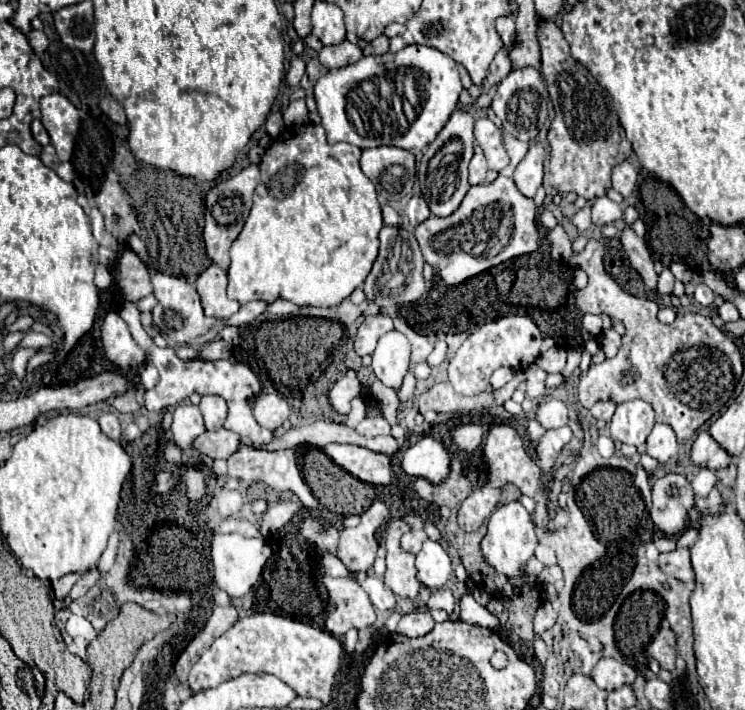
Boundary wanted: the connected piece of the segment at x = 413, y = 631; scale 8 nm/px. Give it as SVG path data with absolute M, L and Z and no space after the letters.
M408 613L402 615L398 623L398 633L406 637L422 637L430 633L434 627L434 619L428 613Z

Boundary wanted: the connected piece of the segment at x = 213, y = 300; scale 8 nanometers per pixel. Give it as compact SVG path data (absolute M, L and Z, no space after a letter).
M214 263L196 279L196 289L200 293L206 317L228 319L240 309L238 301L228 299L226 285L228 285L226 271L218 269L218 265Z

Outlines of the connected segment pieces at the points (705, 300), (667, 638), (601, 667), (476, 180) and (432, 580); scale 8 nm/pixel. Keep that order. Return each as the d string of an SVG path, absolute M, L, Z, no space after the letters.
M696 285L696 293L694 293L694 299L700 303L700 305L712 305L712 301L714 301L714 293L712 293L712 289L710 287L706 287L706 285Z
M664 623L660 627L658 635L648 645L646 653L648 653L648 657L656 659L662 669L674 671L674 661L676 661L676 649L674 649L674 645L676 645L676 635L668 627L668 623Z
M600 659L590 677L600 689L614 691L622 685L632 685L636 679L636 671L628 663L620 663L616 659Z
M476 147L474 151L474 157L470 161L470 185L480 185L486 181L486 171L488 171L488 165L486 165L486 157L482 155L482 149Z
M426 539L420 553L416 555L416 569L422 585L428 585L430 589L438 589L446 585L452 565L442 545L438 541Z

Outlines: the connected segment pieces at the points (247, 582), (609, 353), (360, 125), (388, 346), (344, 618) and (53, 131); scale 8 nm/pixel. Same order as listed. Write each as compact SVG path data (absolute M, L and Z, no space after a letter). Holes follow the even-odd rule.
M212 533L210 535L210 551L212 551L212 565L214 565L214 577L220 589L224 589L232 599L246 595L254 583L262 575L262 567L272 555L270 547L264 539L246 539L242 535L222 535Z
M606 329L600 333L598 343L600 343L602 351L606 353L606 357L614 357L620 349L620 335L614 329Z
M406 45L398 53L364 55L352 65L330 69L314 85L318 113L330 145L344 141L360 149L394 145L406 151L424 149L436 139L456 109L460 91L462 83L454 59L428 45ZM398 99L412 107L410 115L398 109Z
M398 331L386 333L378 341L376 351L372 353L374 375L394 391L400 391L404 375L408 371L408 363L410 363L410 343Z
M324 577L329 600L336 605L334 613L326 619L326 629L340 637L348 629L366 629L376 623L376 611L368 599L368 593L350 577Z
M60 93L42 97L40 109L42 109L42 125L50 135L50 141L56 149L60 163L70 161L76 135L81 127L78 109Z

